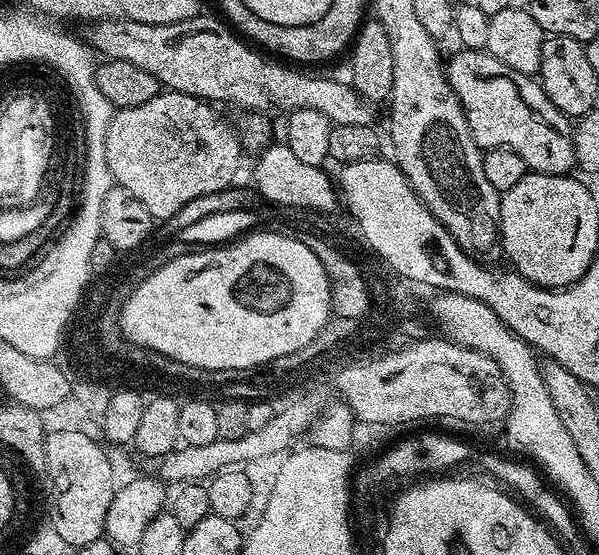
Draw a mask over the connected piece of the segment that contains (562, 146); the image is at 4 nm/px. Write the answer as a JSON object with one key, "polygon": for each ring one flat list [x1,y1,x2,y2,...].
{"polygon":[[458,50,453,60,448,60,447,74,451,89,459,97,463,113,467,117,467,125,471,129,471,137,475,137,482,149,506,147,508,151,519,153,523,157,526,168,530,172,543,175,568,175,574,170,577,154,573,148,574,124,570,116,563,114,547,97,536,78,519,73,503,61,489,54,488,50]]}

